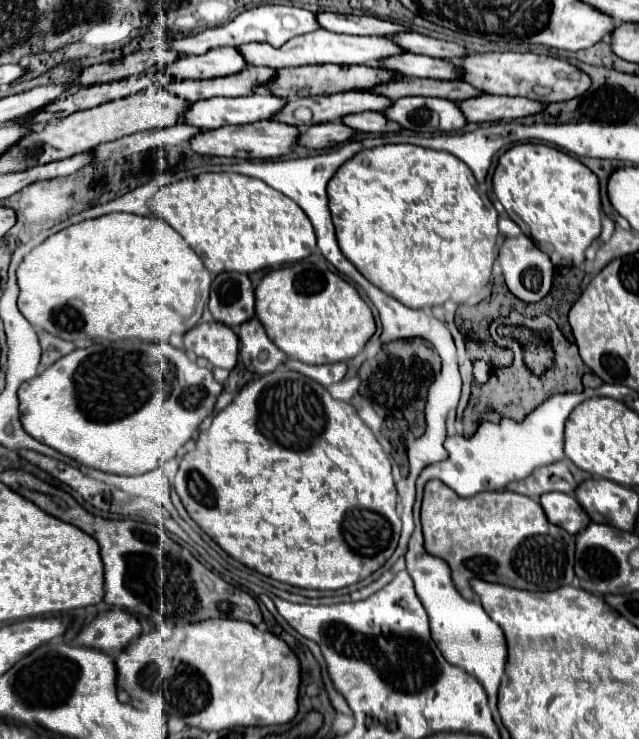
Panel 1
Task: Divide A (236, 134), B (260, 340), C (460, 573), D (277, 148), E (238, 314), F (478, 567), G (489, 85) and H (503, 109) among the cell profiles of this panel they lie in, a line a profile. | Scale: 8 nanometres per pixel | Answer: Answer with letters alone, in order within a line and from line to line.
A D
B
C F
E
G
H

